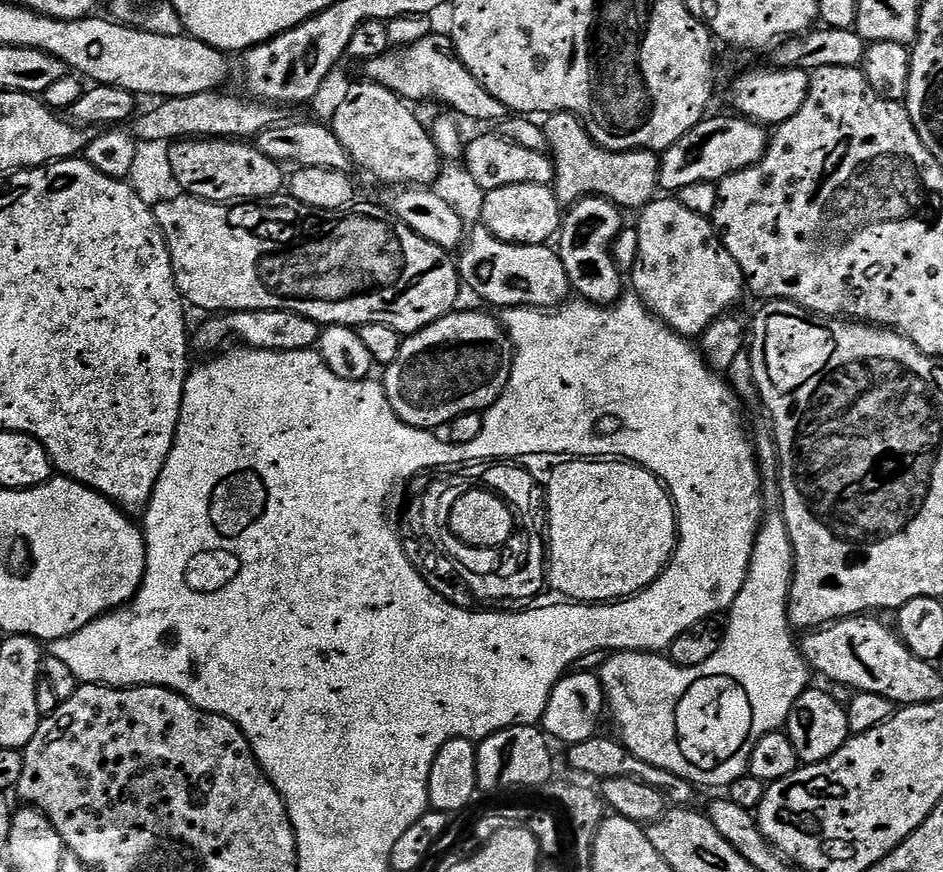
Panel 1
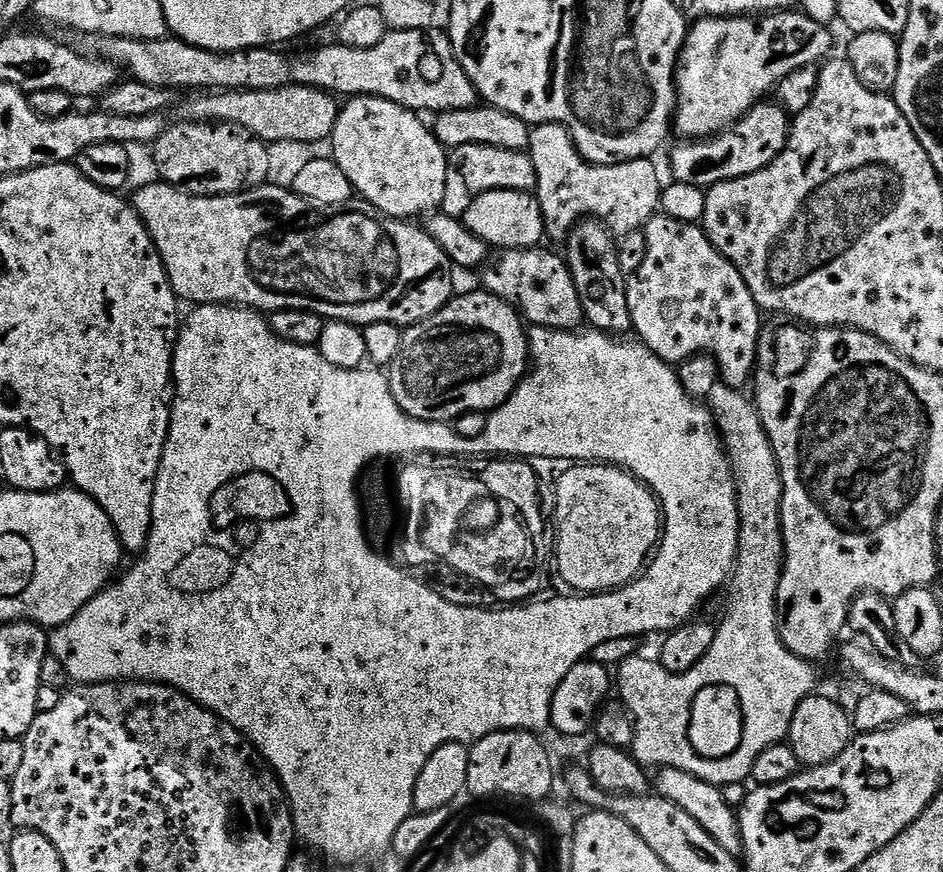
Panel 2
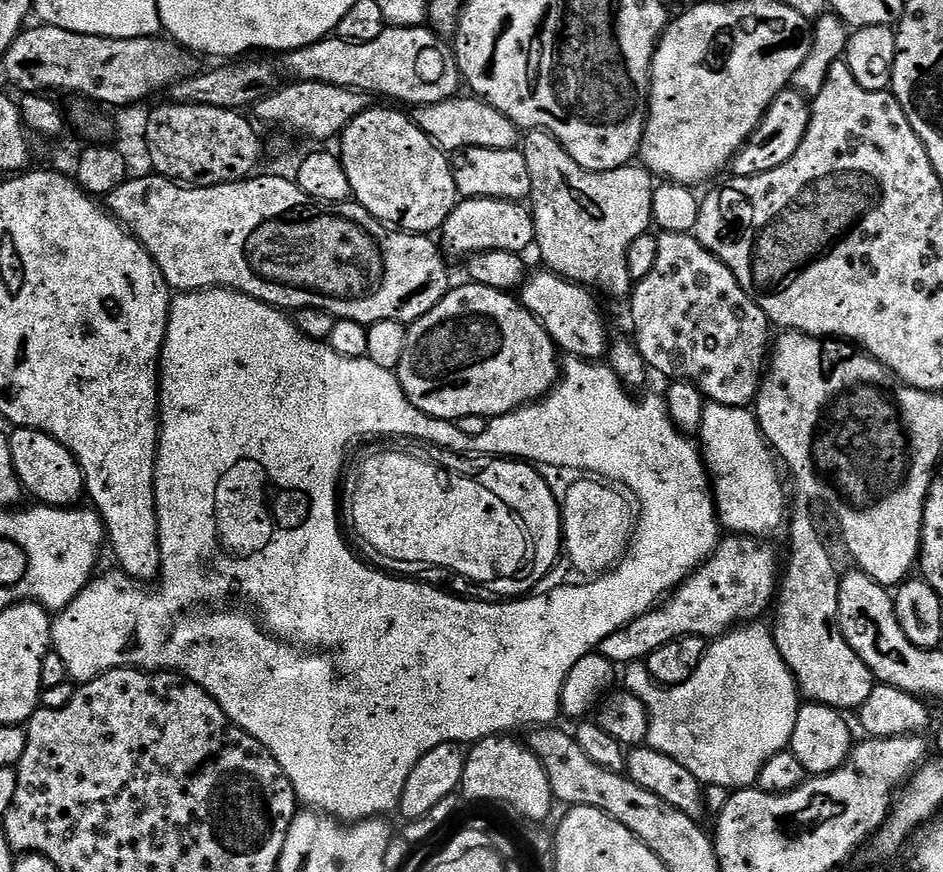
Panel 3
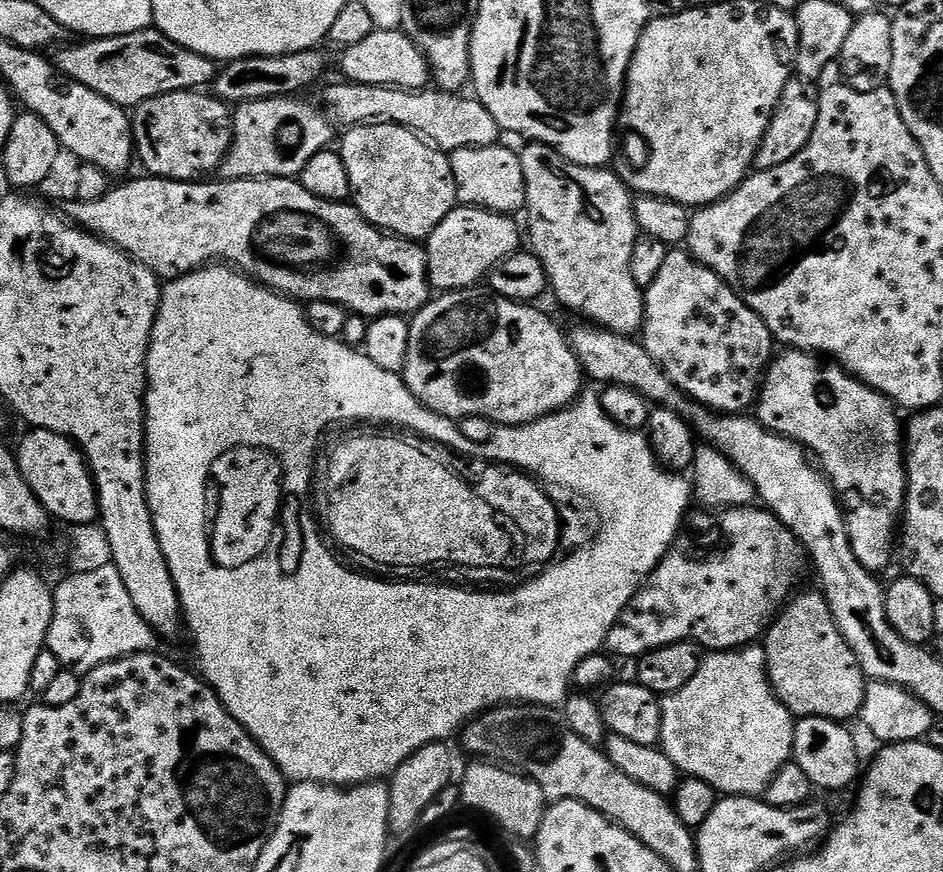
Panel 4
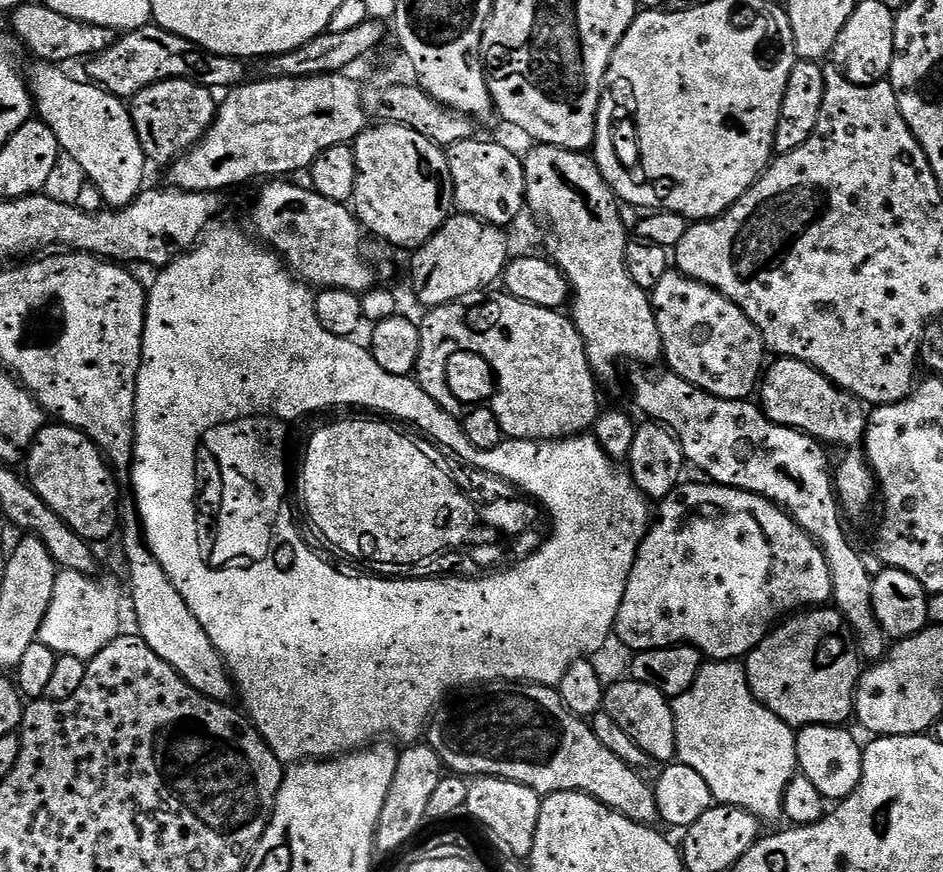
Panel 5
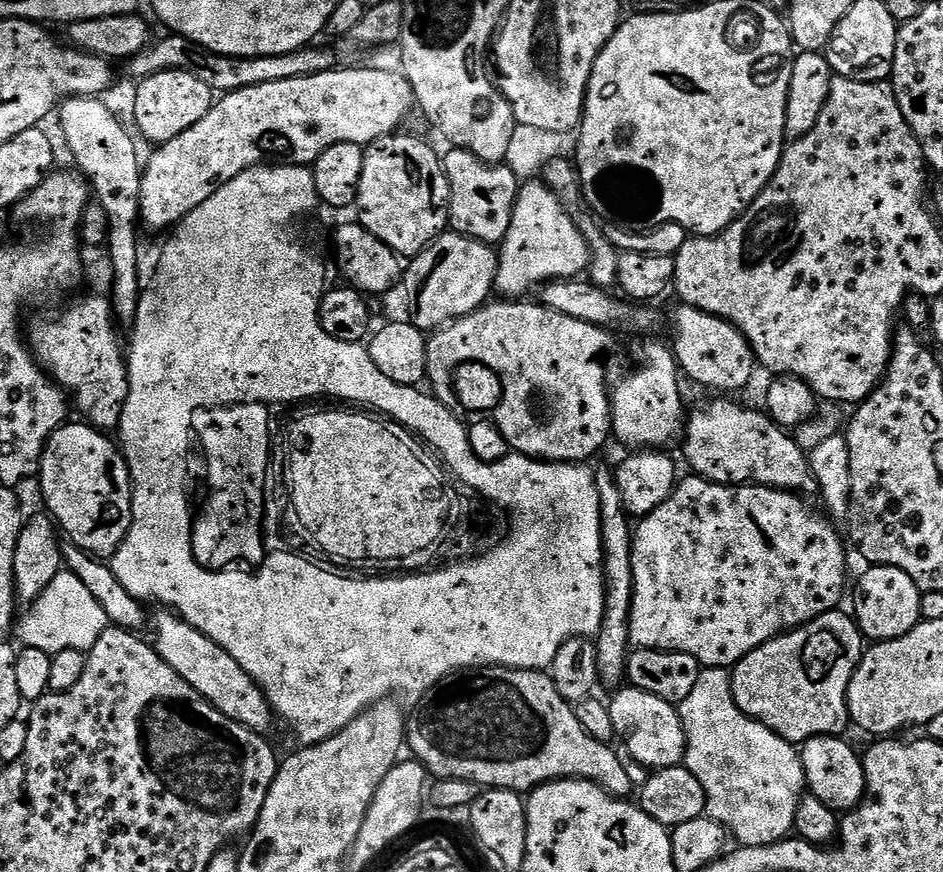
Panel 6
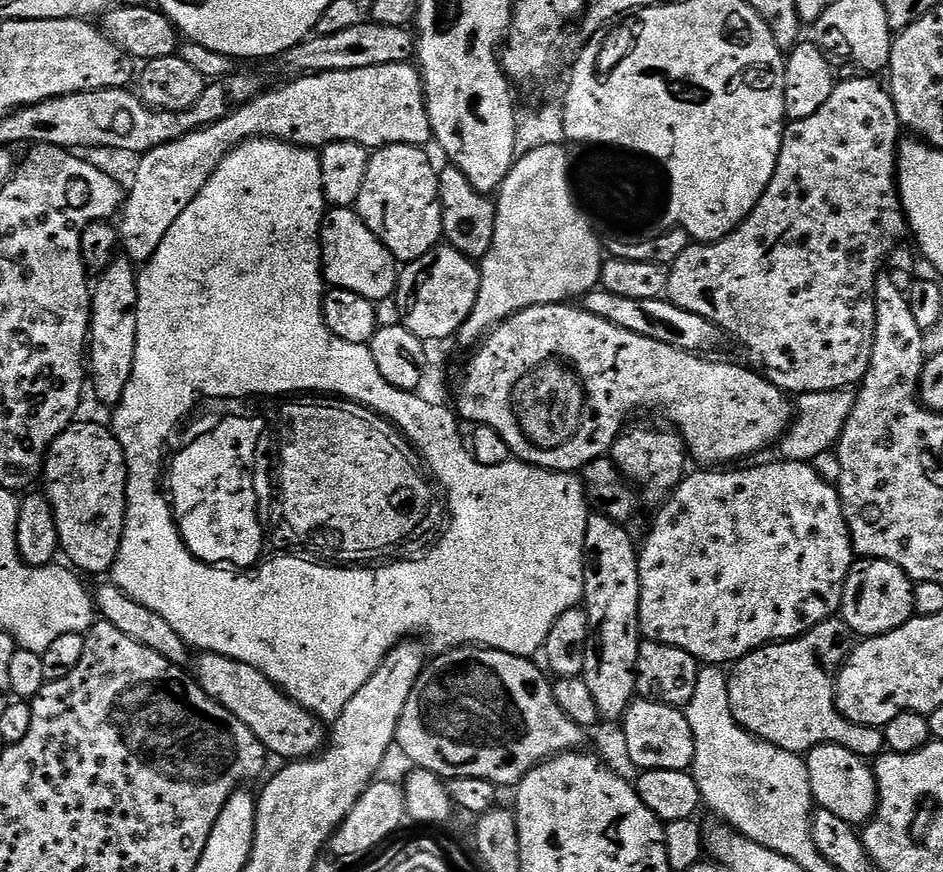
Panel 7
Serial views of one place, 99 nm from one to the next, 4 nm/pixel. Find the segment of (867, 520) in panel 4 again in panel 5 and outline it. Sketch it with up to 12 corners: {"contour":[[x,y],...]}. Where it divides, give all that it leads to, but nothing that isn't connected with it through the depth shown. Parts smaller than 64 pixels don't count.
{"contour":[[801,360],[763,373],[759,403],[775,423],[852,448],[835,469],[841,509],[878,496],[861,445],[861,401]]}

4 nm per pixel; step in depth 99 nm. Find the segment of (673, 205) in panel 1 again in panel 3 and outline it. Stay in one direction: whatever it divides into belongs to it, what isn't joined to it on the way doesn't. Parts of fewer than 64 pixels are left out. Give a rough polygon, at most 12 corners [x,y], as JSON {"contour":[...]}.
{"contour":[[695,235],[630,293],[653,373],[749,407],[770,321]]}

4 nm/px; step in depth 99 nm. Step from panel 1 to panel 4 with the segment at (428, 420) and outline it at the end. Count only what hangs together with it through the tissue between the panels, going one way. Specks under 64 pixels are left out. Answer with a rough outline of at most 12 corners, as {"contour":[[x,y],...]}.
{"contour":[[445,292],[411,317],[404,385],[496,426],[586,377],[528,302]]}

